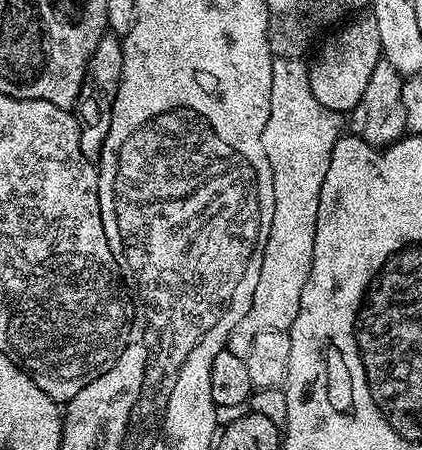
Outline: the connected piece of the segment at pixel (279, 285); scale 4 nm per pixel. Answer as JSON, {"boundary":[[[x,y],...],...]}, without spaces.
{"boundary":[[[272,57],[271,63],[271,107],[261,144],[265,148],[265,156],[269,156],[269,168],[273,172],[273,224],[265,244],[261,280],[257,280],[253,304],[249,304],[249,312],[245,312],[227,341],[230,357],[239,360],[250,356],[258,334],[267,336],[272,331],[290,331],[293,320],[297,320],[301,292],[305,288],[305,280],[309,280],[313,264],[313,236],[317,228],[321,184],[325,184],[325,172],[329,172],[333,148],[344,133],[344,115],[338,110],[325,108],[325,104],[313,96],[307,75],[309,66],[303,58]]]}

